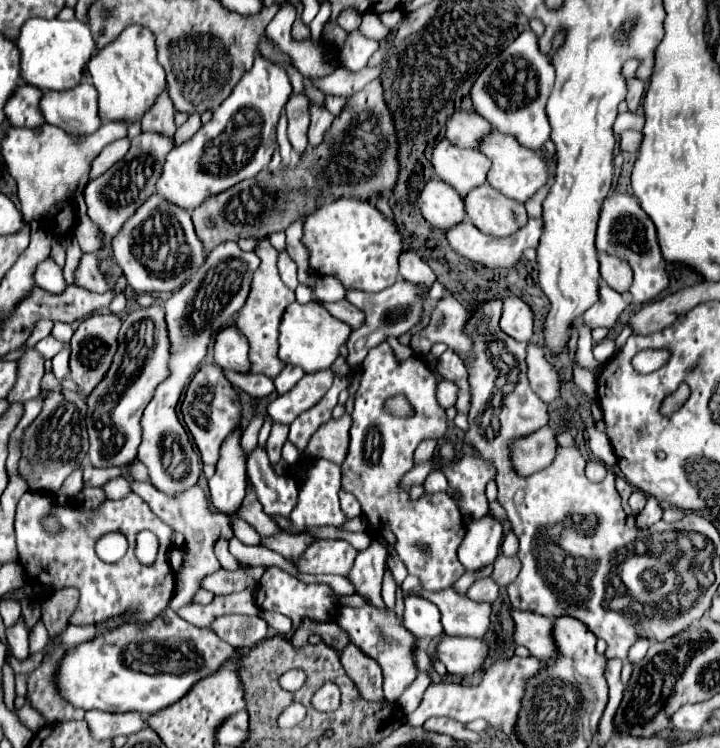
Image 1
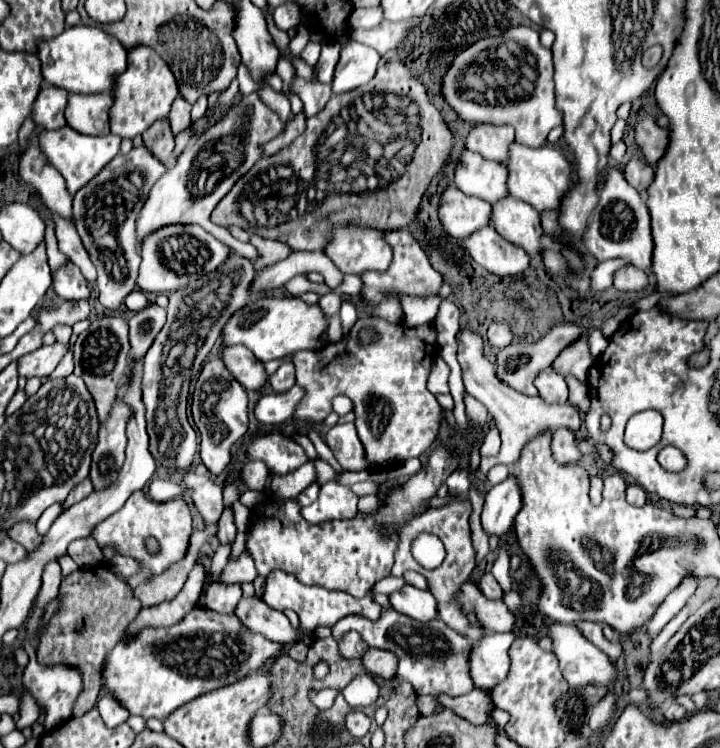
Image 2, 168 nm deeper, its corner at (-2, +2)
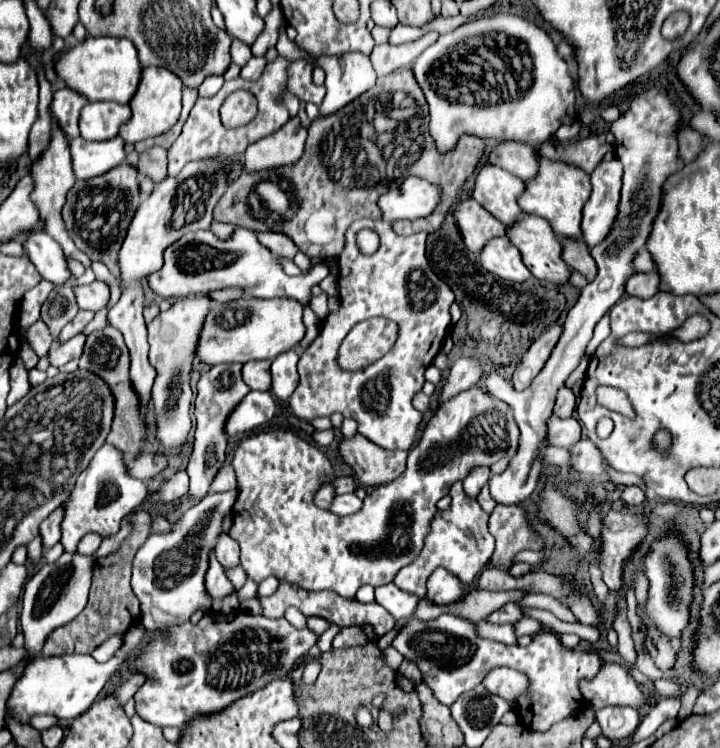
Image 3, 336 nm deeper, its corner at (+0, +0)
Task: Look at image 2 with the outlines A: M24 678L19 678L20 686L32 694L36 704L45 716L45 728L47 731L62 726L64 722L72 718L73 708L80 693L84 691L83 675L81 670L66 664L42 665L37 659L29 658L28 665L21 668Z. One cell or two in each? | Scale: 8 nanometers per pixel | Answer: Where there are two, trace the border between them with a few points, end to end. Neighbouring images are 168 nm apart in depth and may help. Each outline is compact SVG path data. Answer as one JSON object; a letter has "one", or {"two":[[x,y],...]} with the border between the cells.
{"A":"one"}

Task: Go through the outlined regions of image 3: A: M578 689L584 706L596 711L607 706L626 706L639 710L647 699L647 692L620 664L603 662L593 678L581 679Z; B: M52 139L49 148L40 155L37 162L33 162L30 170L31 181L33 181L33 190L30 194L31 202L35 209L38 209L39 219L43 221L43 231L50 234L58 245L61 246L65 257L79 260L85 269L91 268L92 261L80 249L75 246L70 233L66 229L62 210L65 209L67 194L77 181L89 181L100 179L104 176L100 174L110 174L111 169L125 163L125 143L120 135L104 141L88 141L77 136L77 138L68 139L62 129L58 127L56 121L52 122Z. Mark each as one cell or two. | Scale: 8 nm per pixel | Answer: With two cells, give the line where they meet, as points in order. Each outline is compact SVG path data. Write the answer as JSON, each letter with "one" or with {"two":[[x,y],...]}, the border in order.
{"A":"one","B":{"two":[[69,139],[66,144],[70,156],[70,169],[77,180]]}}

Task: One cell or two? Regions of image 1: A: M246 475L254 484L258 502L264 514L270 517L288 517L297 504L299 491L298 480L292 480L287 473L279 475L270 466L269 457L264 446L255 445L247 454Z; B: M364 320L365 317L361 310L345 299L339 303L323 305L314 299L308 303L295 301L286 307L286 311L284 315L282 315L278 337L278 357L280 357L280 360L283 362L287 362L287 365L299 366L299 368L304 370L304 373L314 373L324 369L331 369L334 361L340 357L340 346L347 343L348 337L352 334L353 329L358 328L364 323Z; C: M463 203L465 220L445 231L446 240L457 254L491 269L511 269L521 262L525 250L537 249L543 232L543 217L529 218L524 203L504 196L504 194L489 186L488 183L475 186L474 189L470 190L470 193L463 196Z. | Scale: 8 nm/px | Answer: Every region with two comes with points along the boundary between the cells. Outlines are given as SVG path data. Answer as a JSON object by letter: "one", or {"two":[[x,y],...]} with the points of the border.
{"A":"one","B":{"two":[[323,304],[333,315],[348,322],[353,328]]},"C":{"two":[[529,218],[520,228],[503,237],[486,234],[465,219]]}}

